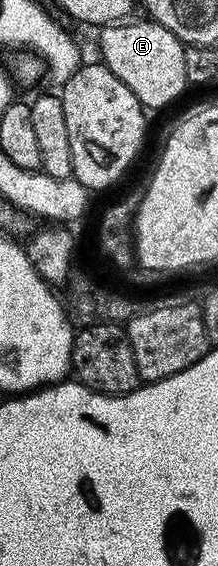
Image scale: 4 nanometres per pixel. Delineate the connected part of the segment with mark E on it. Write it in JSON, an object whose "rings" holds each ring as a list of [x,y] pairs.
{"rings":[[[124,20],[98,31],[97,54],[104,66],[137,96],[144,108],[159,110],[175,102],[189,86],[185,72],[185,46],[159,22]]]}

